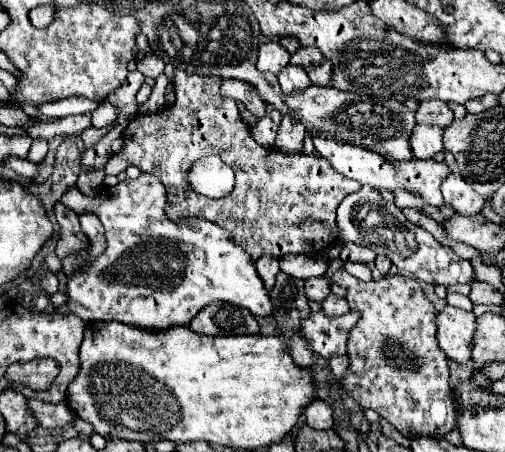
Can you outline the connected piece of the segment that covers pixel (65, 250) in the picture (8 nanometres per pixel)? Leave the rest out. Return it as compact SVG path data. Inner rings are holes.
M56 202L54 212L56 212L56 220L60 224L60 236L58 236L58 242L56 242L58 258L64 258L68 254L76 254L88 242L86 234L80 228L77 214L60 202Z

